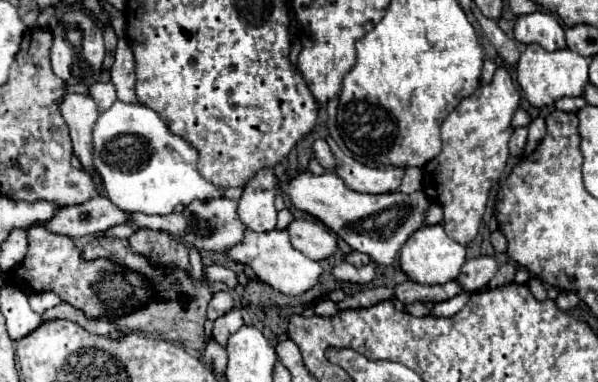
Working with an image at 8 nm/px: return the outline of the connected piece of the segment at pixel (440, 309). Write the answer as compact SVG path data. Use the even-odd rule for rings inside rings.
M461 291L459 295L455 295L453 299L447 299L447 301L441 301L441 303L435 303L431 313L437 315L437 317L453 317L457 311L461 311L465 307L465 303L469 301L471 293L469 291Z

